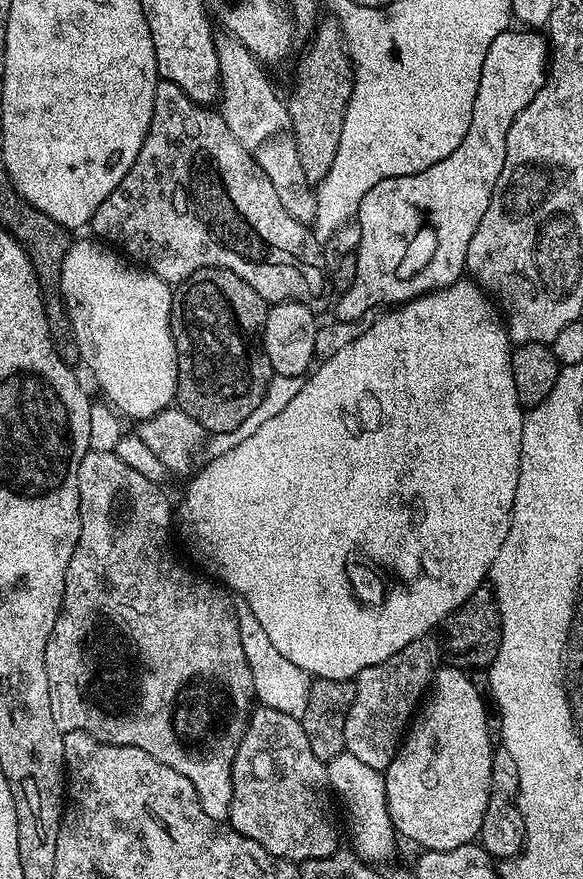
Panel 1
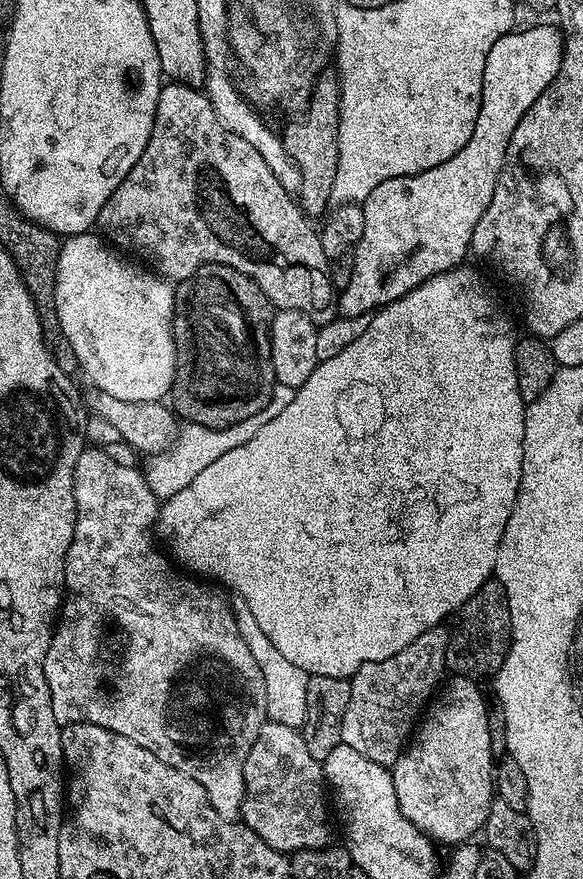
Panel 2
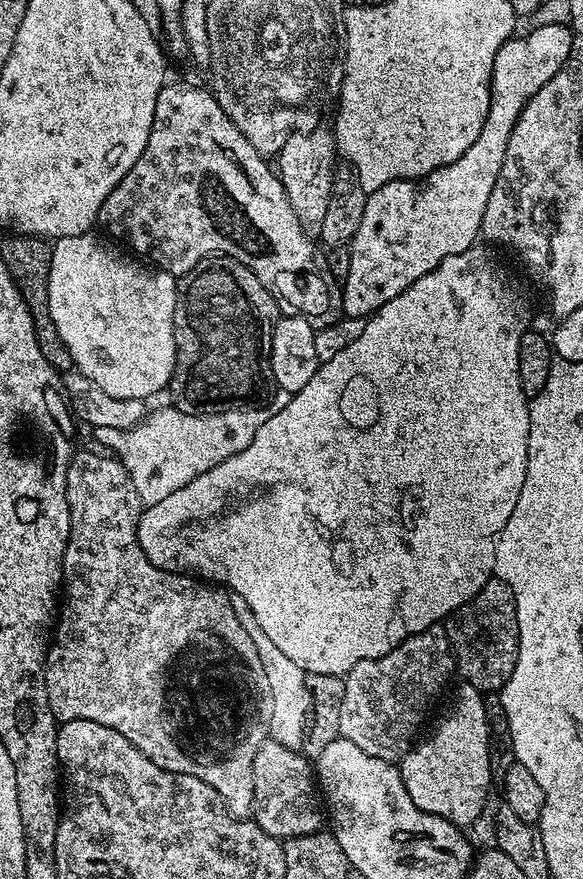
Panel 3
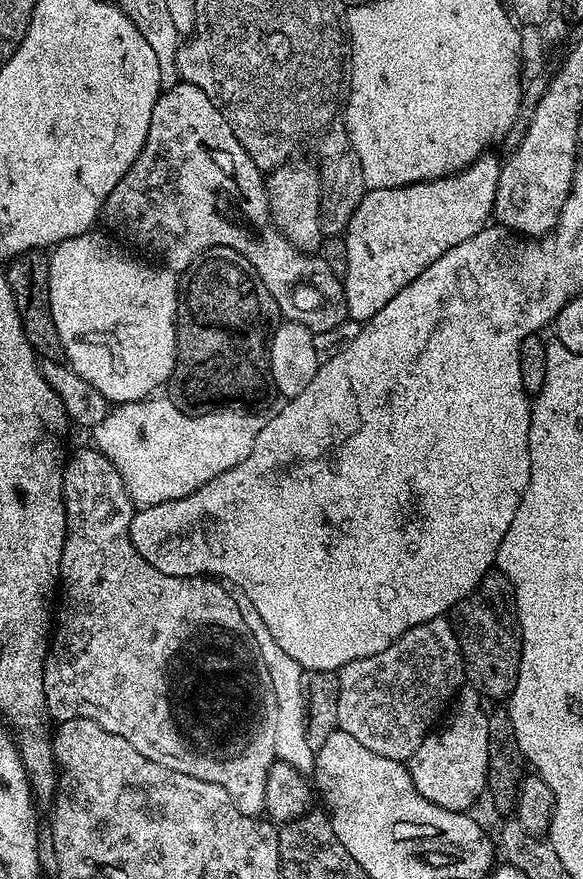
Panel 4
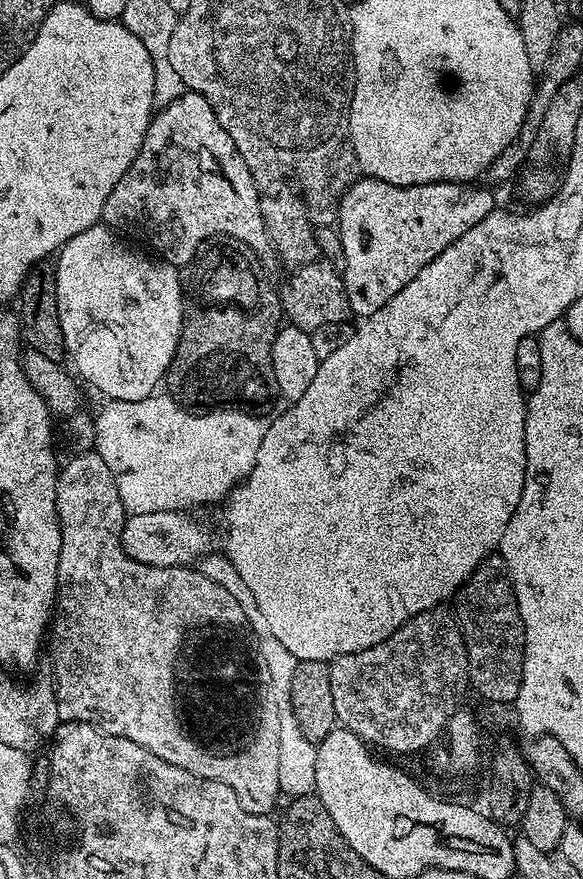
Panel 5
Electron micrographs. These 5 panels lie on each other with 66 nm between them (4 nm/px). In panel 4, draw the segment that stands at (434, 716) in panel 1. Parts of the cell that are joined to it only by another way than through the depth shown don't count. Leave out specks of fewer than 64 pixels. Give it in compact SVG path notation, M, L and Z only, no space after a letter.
M471 686L461 688L455 701L456 709L454 704L447 713L448 721L446 716L439 727L429 732L418 750L414 750L414 754L406 762L409 776L419 794L446 810L467 813L471 804L486 792L489 713L480 703L480 693L475 692Z

